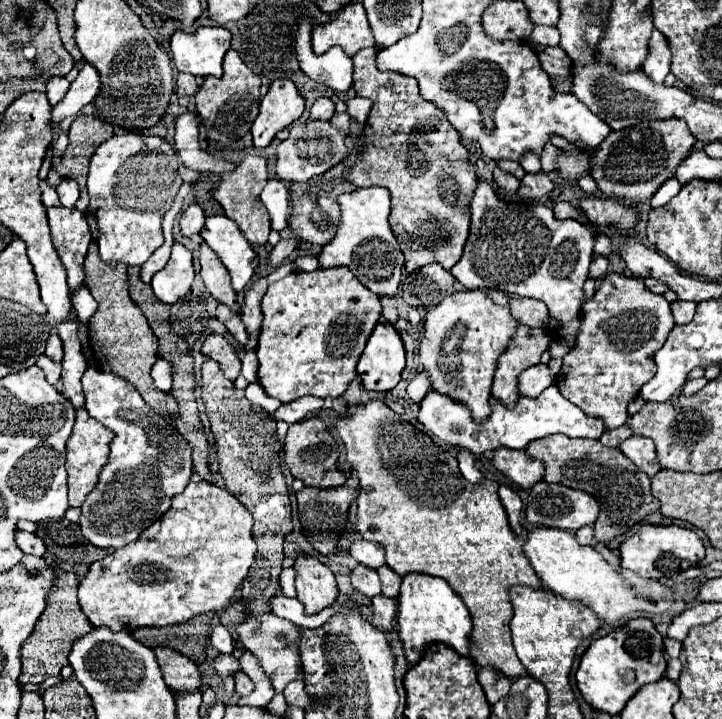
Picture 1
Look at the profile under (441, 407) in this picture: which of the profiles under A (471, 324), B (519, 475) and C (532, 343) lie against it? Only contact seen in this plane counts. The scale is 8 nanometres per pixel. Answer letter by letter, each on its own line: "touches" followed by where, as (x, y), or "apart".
A: touches (466, 405)
B: touches (507, 447)
C: touches (506, 404)

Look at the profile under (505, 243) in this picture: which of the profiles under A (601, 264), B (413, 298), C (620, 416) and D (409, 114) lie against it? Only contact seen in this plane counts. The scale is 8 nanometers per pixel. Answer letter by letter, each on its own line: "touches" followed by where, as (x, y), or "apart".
A: touches (589, 265)
B: touches (457, 279)
C: touches (580, 324)
D: touches (469, 225)

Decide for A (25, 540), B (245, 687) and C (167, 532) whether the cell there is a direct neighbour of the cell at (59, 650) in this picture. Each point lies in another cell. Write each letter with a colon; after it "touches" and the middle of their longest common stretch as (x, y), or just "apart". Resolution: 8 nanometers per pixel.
A: touches (34, 554)
B: apart
C: touches (81, 607)

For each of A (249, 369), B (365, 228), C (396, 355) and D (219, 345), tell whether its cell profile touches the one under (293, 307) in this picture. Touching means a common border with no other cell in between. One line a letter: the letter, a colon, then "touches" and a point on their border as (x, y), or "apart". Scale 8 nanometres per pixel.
A: touches (258, 365)
B: touches (353, 276)
C: touches (364, 347)
D: apart

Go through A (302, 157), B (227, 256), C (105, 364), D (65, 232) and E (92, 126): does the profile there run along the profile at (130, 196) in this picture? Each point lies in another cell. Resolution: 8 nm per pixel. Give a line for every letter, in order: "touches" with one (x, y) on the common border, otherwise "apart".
A: apart
B: apart
C: touches (102, 260)
D: touches (88, 226)
E: touches (88, 168)

